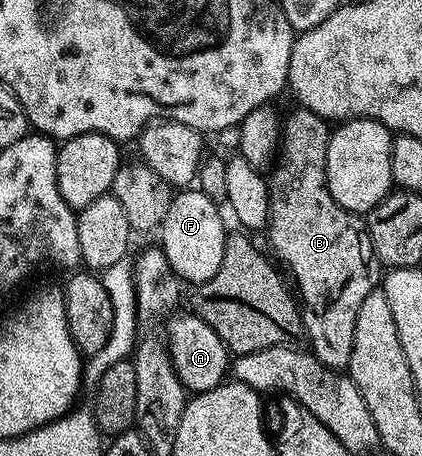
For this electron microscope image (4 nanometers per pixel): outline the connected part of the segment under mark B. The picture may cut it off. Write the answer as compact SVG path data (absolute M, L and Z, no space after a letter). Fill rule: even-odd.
M299 105L280 126L280 153L273 163L274 175L269 175L270 221L268 235L273 257L284 267L285 273L294 277L293 289L300 299L302 323L306 329L305 341L311 354L329 369L345 371L352 356L352 340L356 332L356 316L360 304L380 282L380 263L372 248L370 234L366 230L363 215L344 209L326 186L326 153L330 143L332 126L308 107Z

